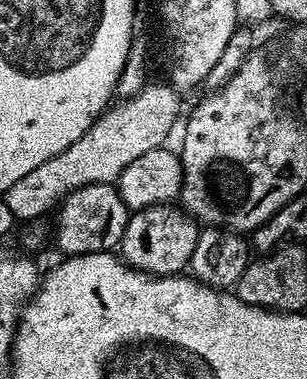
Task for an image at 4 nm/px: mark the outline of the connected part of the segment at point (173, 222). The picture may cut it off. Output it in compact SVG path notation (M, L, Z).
M173 203L152 205L146 209L136 210L130 216L119 246L119 253L125 264L138 269L141 273L155 277L181 275L188 270L198 232L198 222L194 221L184 208Z

